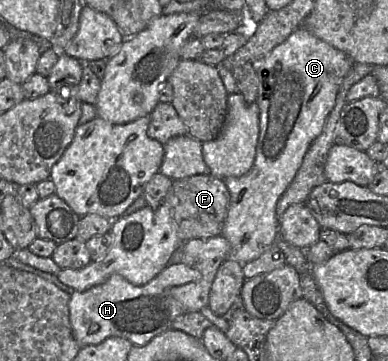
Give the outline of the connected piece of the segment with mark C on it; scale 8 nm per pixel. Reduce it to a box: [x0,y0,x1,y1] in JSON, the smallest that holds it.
[220,27,354,264]

